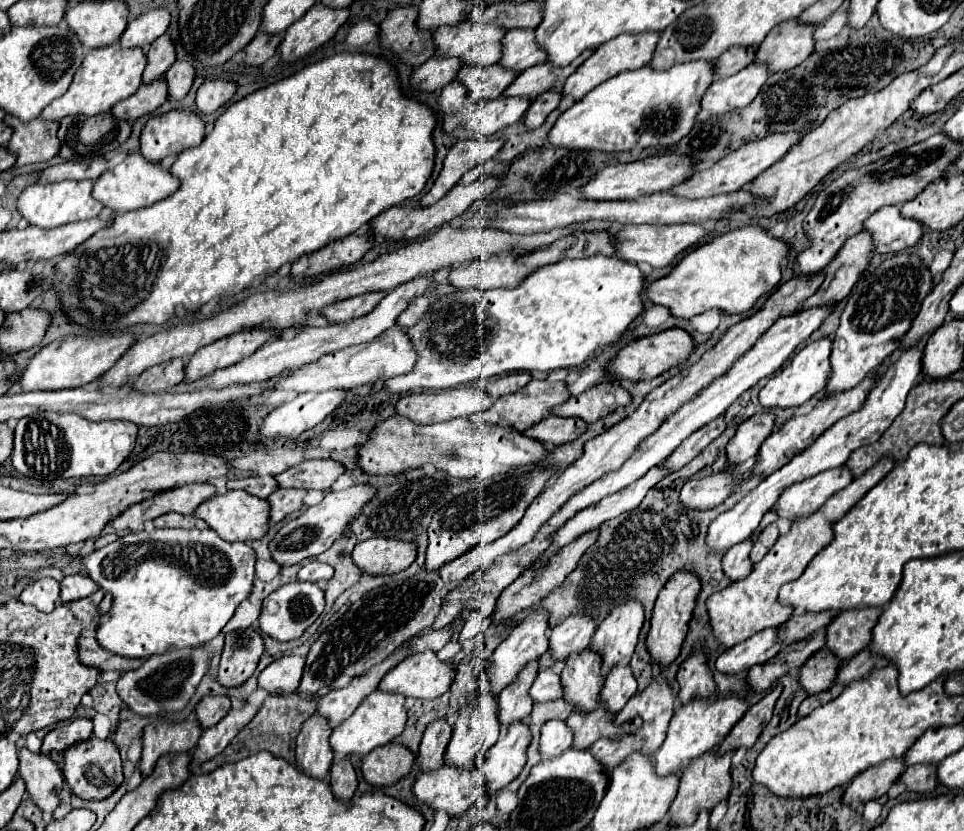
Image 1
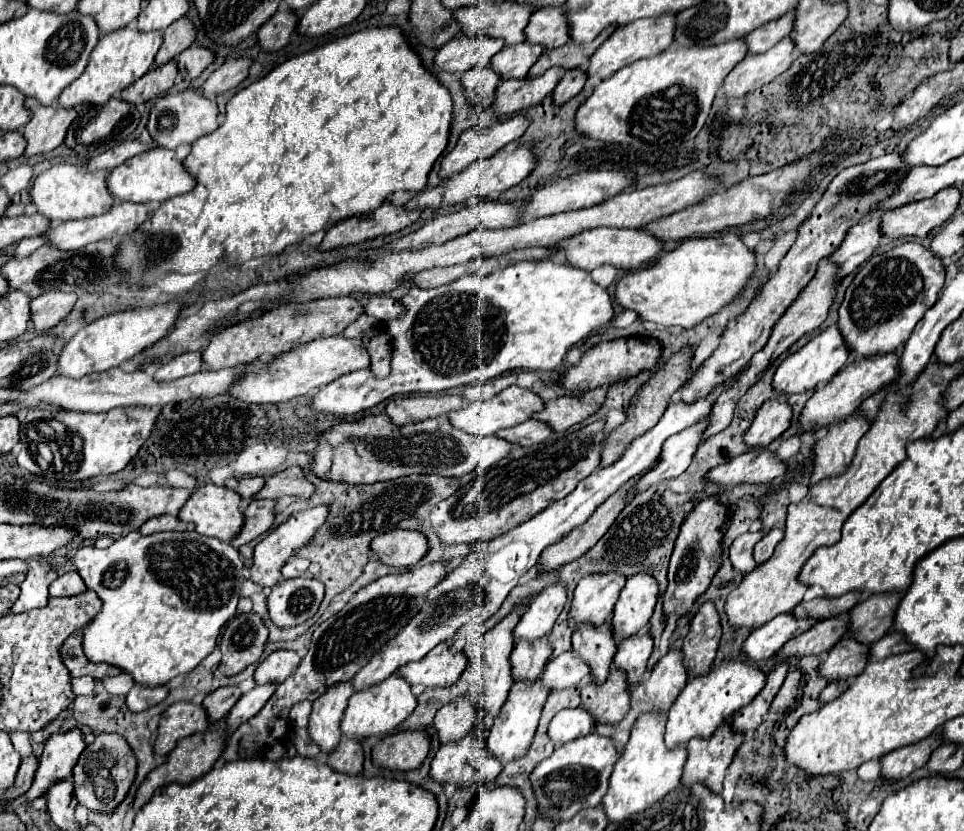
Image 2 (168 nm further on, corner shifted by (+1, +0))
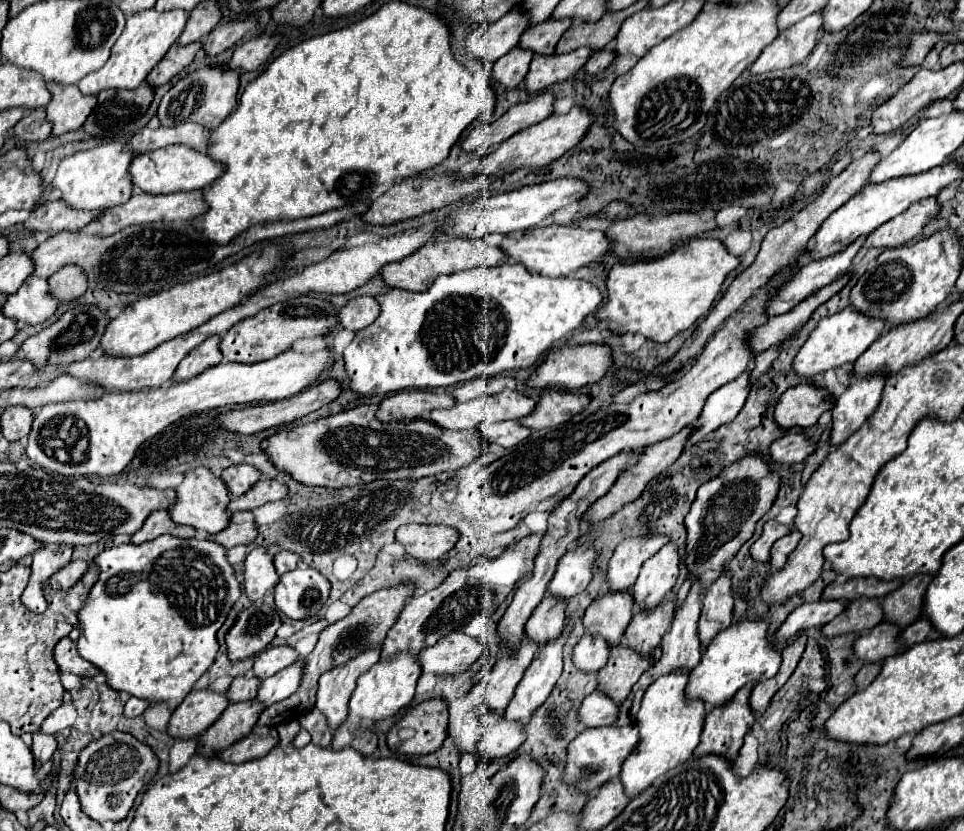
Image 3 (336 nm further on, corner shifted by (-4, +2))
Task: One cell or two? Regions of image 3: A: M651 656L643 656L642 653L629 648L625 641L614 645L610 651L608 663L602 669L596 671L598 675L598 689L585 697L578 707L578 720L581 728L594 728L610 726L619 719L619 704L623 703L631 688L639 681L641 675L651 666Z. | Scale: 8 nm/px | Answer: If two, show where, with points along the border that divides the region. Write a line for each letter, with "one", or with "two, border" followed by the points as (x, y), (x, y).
A: two, border (598, 688), (610, 696), (618, 706)

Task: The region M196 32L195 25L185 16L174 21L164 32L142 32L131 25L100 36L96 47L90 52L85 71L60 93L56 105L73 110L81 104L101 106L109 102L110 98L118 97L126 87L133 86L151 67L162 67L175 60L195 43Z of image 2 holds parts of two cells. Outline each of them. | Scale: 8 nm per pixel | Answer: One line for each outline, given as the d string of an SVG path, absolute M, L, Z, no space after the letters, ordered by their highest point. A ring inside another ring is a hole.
M186 16L174 21L163 32L162 46L155 55L152 67L162 67L175 60L182 51L195 43L196 32L195 25Z
M134 25L100 36L96 47L90 52L85 71L60 93L56 105L73 110L81 104L101 106L109 102L110 98L118 97L153 66L162 40L162 31L142 32L135 29Z

